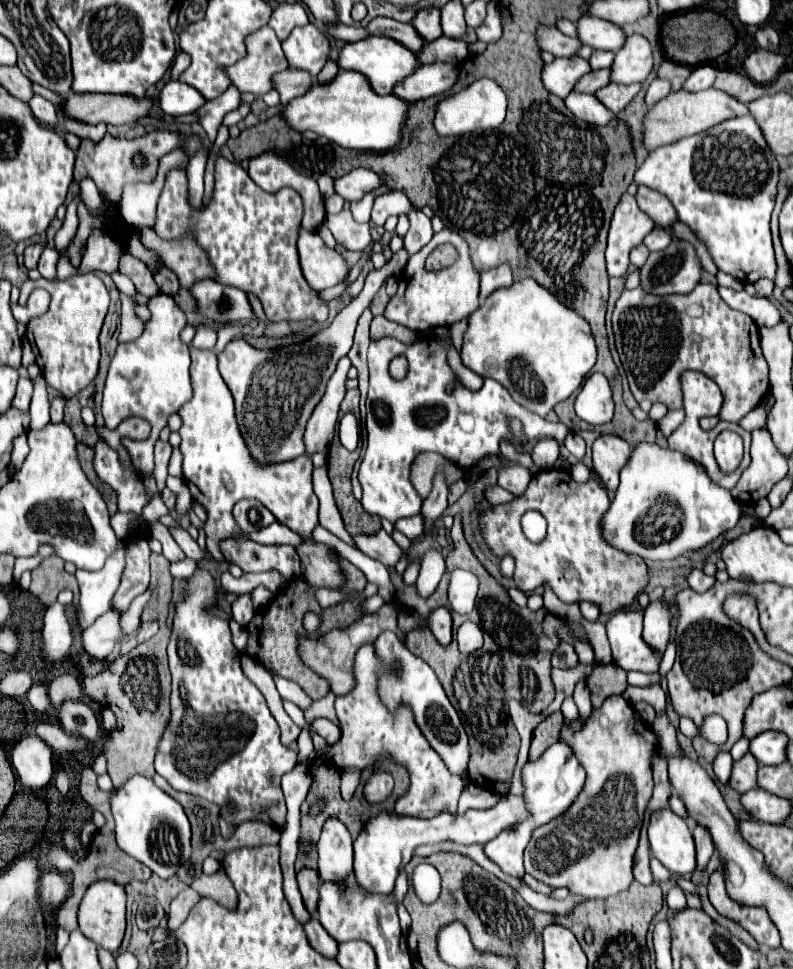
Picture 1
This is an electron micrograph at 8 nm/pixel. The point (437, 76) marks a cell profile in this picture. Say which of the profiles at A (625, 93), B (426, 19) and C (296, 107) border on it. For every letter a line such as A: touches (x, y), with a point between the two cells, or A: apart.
A: apart
B: apart
C: touches (401, 97)

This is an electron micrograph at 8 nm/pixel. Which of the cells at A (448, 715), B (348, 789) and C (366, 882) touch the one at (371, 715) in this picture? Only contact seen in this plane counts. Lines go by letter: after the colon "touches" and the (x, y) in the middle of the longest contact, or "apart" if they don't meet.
A: touches (417, 726)
B: touches (352, 766)
C: touches (421, 818)

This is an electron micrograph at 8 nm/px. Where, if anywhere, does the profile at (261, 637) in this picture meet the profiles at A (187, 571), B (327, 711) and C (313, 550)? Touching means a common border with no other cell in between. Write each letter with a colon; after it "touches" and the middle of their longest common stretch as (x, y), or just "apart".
A: apart
B: touches (321, 698)
C: touches (308, 582)

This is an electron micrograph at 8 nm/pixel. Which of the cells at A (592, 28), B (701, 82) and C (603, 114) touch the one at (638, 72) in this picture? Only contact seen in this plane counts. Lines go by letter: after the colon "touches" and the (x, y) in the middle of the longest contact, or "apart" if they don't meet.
A: touches (624, 44)
B: apart
C: apart

